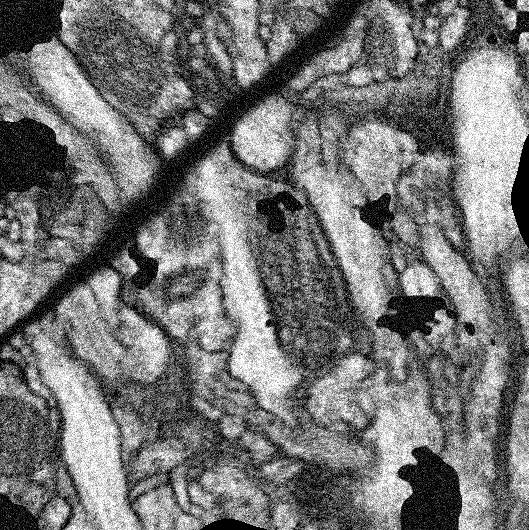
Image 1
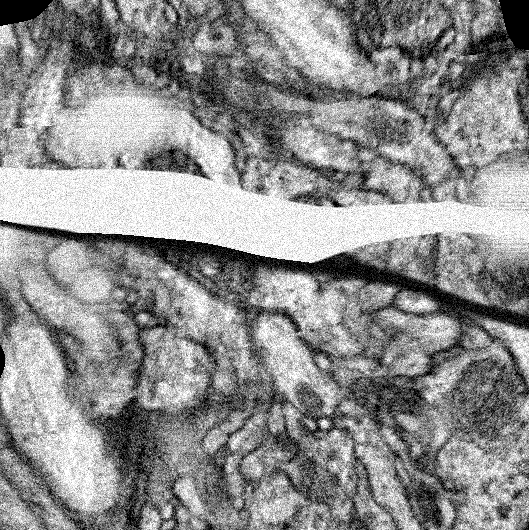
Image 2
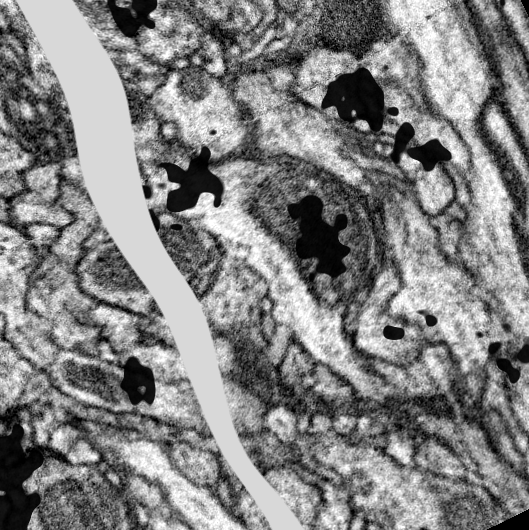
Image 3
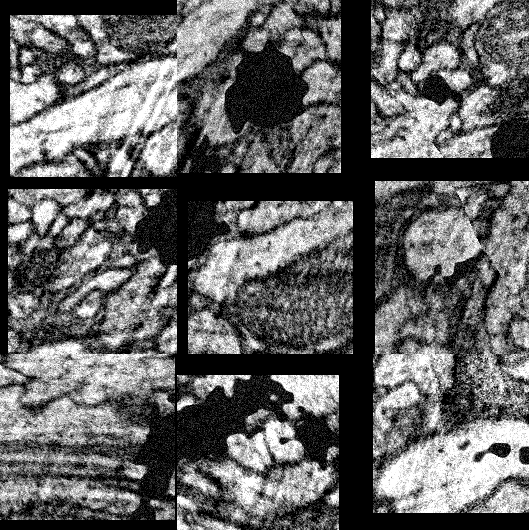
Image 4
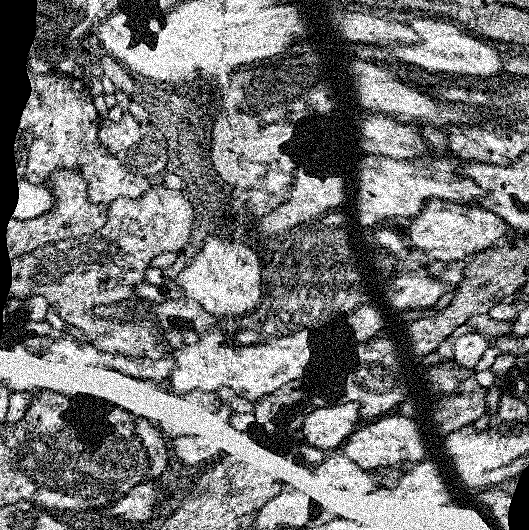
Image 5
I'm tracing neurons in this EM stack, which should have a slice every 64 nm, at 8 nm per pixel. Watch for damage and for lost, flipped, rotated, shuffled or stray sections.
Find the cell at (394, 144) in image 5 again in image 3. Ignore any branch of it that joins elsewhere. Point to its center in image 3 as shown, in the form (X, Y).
(433, 189)

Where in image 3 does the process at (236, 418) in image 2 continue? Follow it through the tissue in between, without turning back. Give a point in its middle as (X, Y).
(275, 46)

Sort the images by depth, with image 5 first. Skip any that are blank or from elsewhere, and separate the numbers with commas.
5, 4, 1, 2, 3

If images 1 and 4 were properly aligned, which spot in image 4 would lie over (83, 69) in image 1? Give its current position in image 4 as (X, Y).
(508, 1)

